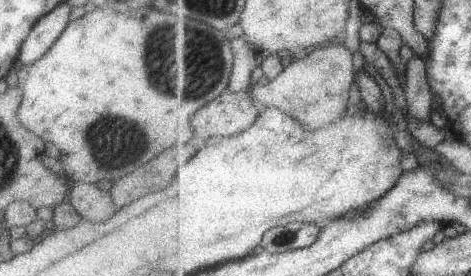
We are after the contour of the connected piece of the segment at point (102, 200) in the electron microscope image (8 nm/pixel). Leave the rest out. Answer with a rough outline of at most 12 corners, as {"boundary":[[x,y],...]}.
{"boundary":[[69,182],[65,200],[85,221],[118,210],[109,192]]}

